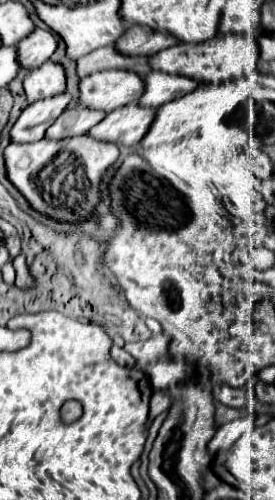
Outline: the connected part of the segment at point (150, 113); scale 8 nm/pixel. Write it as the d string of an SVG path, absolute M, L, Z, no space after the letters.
M129 103L125 107L107 113L105 119L97 123L93 129L89 129L87 135L91 135L97 141L121 143L123 147L133 147L147 133L153 117L155 117L155 109Z

